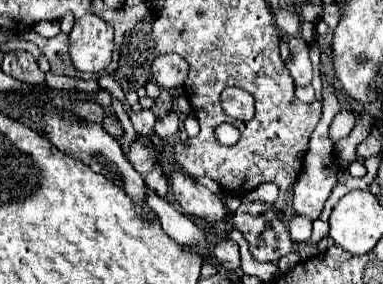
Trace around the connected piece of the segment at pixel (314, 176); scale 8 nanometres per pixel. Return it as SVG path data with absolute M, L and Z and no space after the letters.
M321 75L321 79L323 79L323 115L321 115L321 121L319 121L317 129L311 133L311 143L309 143L309 151L305 155L305 161L303 161L303 169L301 169L299 177L293 183L293 209L299 215L305 215L309 219L317 219L321 215L323 205L331 195L331 189L337 183L337 171L339 171L339 163L337 163L335 153L333 153L335 143L329 137L329 125L331 125L333 117L339 113L341 105L339 105L339 101L335 97L333 87L327 83L325 75Z

